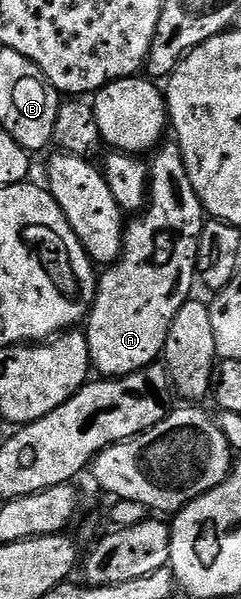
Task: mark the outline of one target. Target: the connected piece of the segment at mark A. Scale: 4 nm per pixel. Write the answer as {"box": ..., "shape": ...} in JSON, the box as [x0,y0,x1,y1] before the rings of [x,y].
{"box":[83,141,207,378],"shape":[[[166,141],[153,156],[153,162],[148,163],[147,205],[126,225],[125,246],[121,249],[121,257],[100,271],[97,295],[93,307],[89,309],[87,325],[83,330],[89,345],[92,369],[96,373],[98,370],[98,375],[106,378],[122,378],[131,372],[139,372],[139,368],[154,365],[164,355],[167,332],[175,320],[175,312],[179,312],[179,308],[190,301],[192,294],[189,293],[195,287],[199,236],[207,221],[205,208],[191,184],[191,176],[187,176],[181,147],[176,141]]]}

